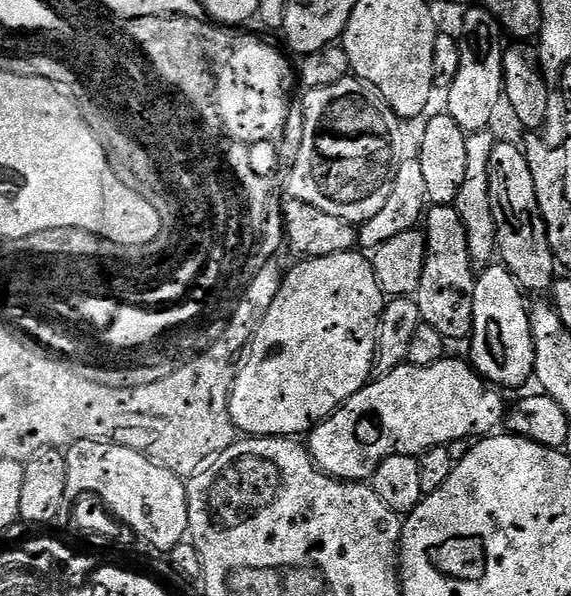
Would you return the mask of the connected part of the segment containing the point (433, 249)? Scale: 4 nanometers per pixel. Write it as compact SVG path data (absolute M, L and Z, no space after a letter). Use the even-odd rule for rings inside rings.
M432 205L425 214L425 237L427 239L427 251L425 252L425 268L421 272L421 284L413 297L419 306L423 321L437 328L441 336L448 340L454 338L466 339L471 333L471 321L473 320L473 294L475 292L475 280L477 267L469 256L469 240L465 236L465 224L461 224L461 216L455 210L454 205Z

